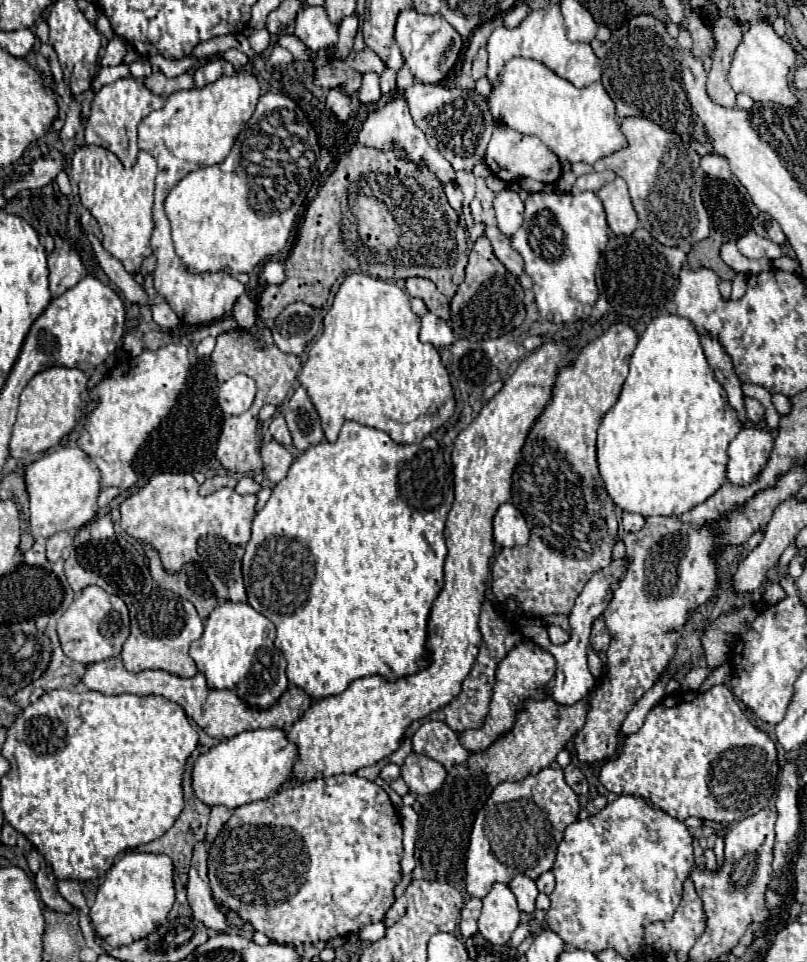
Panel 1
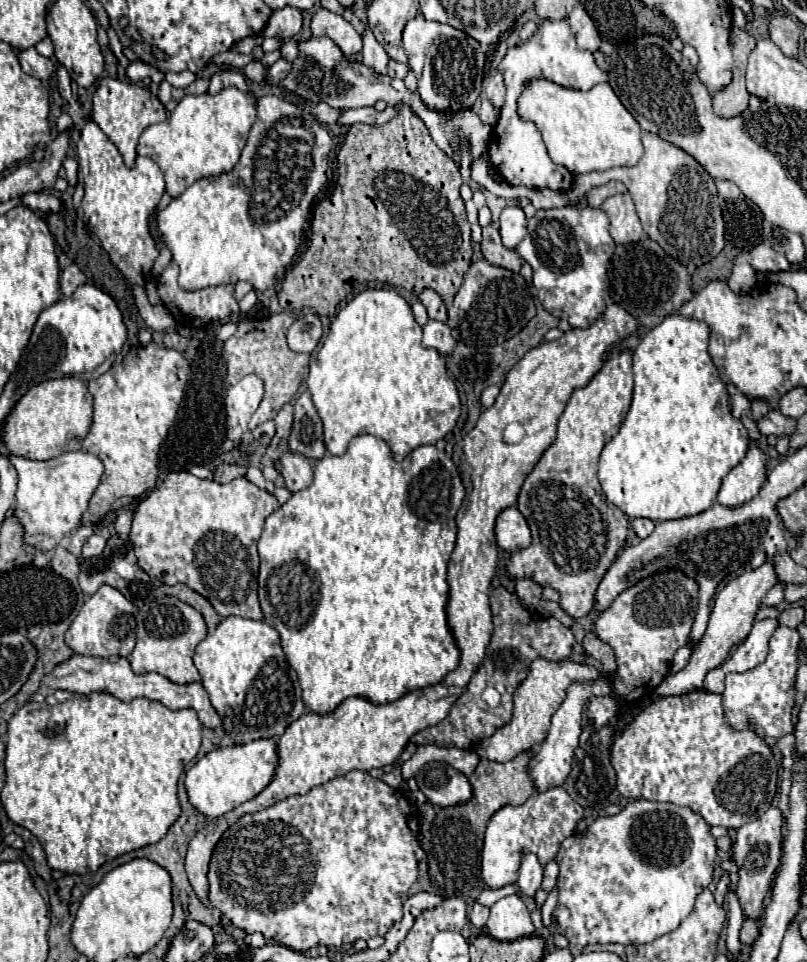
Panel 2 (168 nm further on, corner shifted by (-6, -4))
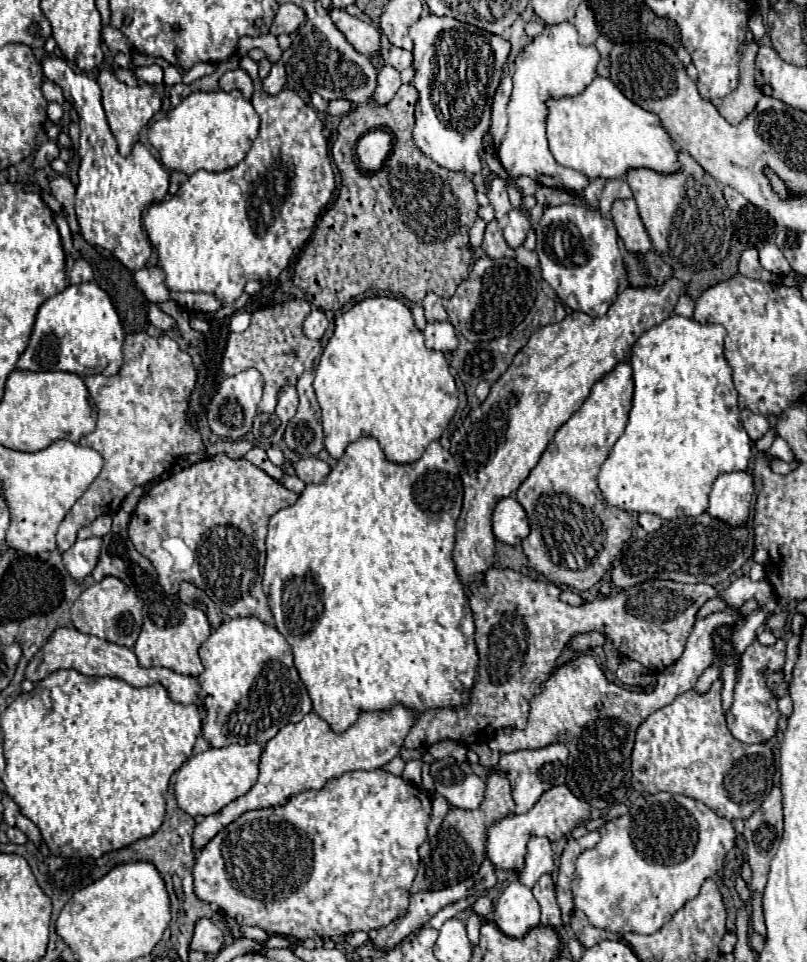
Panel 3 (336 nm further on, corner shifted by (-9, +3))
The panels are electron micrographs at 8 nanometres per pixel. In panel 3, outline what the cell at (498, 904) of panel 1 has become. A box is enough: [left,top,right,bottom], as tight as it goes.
[492,881,540,937]

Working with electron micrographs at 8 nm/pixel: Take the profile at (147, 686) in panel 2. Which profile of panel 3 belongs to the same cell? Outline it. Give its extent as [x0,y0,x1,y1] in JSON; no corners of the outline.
[26,627,198,703]

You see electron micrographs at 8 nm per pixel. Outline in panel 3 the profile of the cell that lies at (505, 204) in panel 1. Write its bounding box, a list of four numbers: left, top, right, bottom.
[504,209,530,249]

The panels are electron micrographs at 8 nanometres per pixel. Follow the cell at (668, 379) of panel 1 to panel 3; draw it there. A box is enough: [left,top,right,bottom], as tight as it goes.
[598,315,752,519]

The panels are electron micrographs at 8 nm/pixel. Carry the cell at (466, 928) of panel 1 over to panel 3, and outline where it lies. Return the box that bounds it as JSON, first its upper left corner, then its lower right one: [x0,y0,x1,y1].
[472,897,492,917]

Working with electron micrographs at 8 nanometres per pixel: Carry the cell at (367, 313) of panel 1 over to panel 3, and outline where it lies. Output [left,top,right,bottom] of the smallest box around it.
[314,297,458,463]

